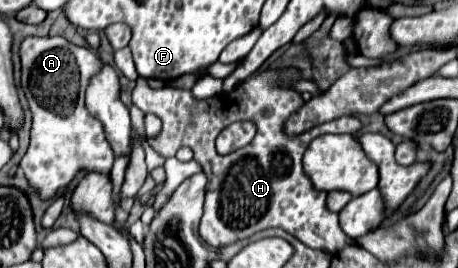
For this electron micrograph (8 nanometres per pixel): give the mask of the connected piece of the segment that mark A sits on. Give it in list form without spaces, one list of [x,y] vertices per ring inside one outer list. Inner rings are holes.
[[[61,36],[49,38],[25,38],[21,44],[21,88],[29,100],[29,108],[33,114],[33,128],[31,128],[31,144],[27,154],[21,160],[21,168],[29,180],[29,186],[37,190],[41,200],[53,200],[59,190],[67,188],[77,172],[101,172],[111,174],[113,166],[113,150],[105,138],[105,132],[101,128],[101,122],[91,116],[91,112],[85,108],[85,90],[89,86],[89,80],[101,70],[101,60],[95,56],[91,48],[81,48],[71,42],[67,42]]]

